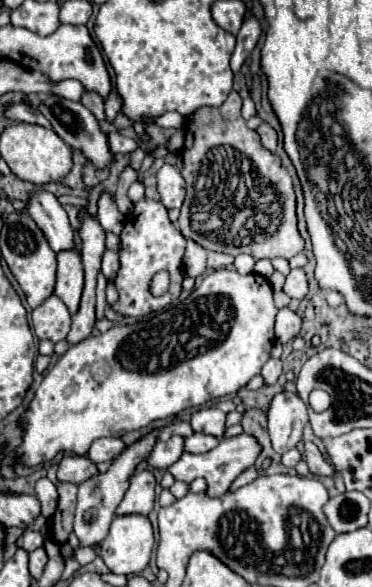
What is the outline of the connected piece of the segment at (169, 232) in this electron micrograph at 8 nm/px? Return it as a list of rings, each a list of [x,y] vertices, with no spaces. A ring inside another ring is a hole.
[[[153,199],[137,201],[135,211],[125,217],[125,227],[121,231],[121,251],[119,251],[121,269],[115,277],[119,299],[111,305],[111,309],[125,317],[143,317],[175,301],[181,295],[183,253],[185,253],[185,237],[169,221],[167,209],[163,209],[163,205]],[[159,271],[169,273],[169,289],[165,295],[155,297],[151,293],[151,279]]]

